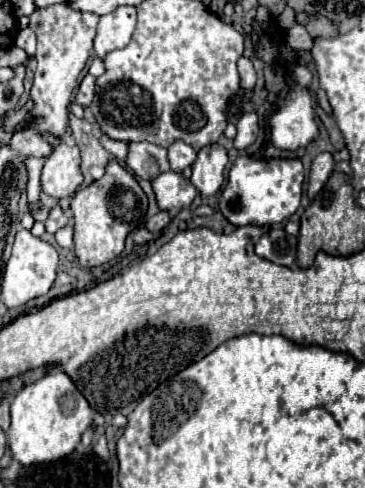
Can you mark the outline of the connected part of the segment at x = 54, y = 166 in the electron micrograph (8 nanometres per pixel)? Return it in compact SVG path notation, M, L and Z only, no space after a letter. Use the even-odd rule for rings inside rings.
M60 143L42 169L42 189L52 197L70 197L82 185L80 149L72 143Z

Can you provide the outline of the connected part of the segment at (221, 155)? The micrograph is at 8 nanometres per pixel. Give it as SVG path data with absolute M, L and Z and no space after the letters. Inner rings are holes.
M218 143L206 145L206 149L198 151L198 157L192 165L190 181L200 191L202 197L212 197L220 191L226 163L228 163L228 151Z

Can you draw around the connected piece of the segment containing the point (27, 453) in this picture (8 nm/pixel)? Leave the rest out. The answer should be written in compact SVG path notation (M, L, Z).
M56 369L46 373L36 383L24 385L22 391L16 393L10 405L10 417L12 423L6 437L14 459L18 459L22 465L36 465L70 455L80 443L82 433L92 425L94 411L72 379L64 371Z

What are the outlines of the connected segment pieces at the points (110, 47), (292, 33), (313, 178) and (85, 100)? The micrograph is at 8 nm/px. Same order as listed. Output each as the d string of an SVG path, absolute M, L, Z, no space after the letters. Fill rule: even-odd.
M132 7L116 9L100 17L98 35L94 39L94 55L104 59L106 53L126 47L130 43L134 27L136 27L136 9Z
M294 23L294 25L286 31L286 43L288 43L294 51L306 51L306 49L312 49L314 39L308 35L308 31L306 31L302 25Z
M320 153L314 157L312 169L310 169L310 179L308 179L308 197L310 199L314 199L314 195L322 189L322 185L326 183L326 179L330 177L332 171L334 171L334 159L330 153Z
M86 75L78 87L78 95L76 95L76 103L80 103L82 107L90 105L90 101L94 99L94 85L96 85L96 77Z

